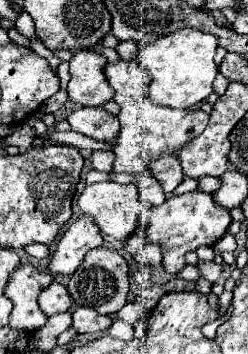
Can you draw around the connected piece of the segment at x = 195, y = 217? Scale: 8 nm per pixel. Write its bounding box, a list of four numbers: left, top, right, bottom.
[124,191,232,273]

